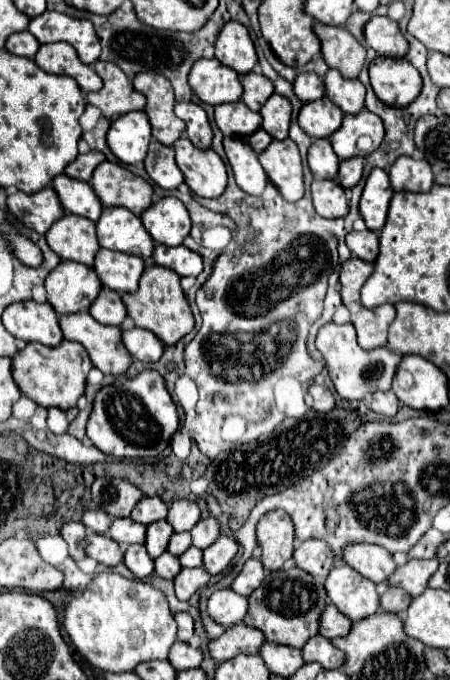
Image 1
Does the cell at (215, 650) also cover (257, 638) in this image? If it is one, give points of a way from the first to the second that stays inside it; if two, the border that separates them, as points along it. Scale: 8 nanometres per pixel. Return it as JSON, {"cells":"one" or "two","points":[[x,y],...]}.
{"cells":"one","points":[[230,642]]}

